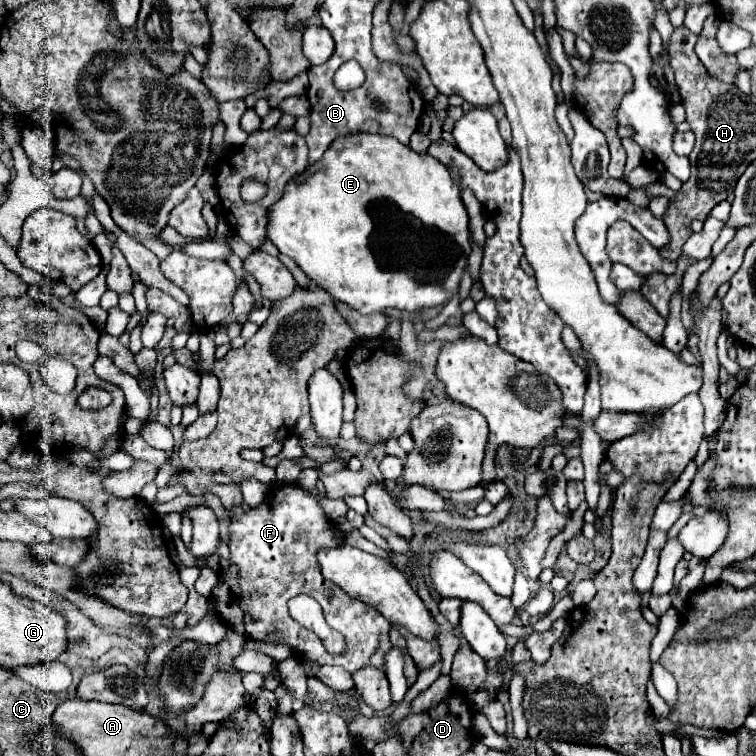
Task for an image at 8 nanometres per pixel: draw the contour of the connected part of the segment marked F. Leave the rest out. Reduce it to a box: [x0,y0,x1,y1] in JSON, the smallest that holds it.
[212,486,390,672]

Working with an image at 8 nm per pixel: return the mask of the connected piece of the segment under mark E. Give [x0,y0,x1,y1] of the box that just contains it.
[266,132,470,314]

